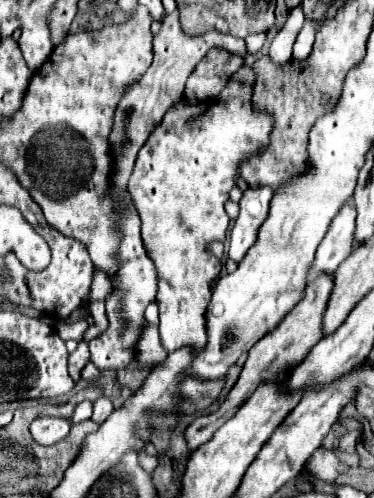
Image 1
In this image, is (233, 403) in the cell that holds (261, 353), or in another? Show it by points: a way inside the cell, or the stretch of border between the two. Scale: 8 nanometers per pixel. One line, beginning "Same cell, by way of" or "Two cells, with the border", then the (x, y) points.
Same cell, by way of (248, 378)

